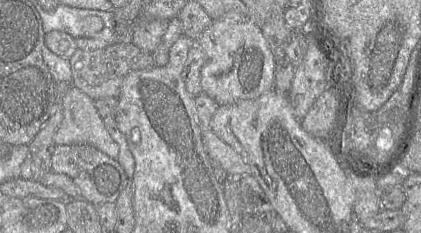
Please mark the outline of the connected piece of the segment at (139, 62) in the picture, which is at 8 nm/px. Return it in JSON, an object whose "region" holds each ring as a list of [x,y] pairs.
{"region":[[[132,42],[114,43],[94,51],[76,49],[69,62],[72,73],[72,85],[93,101],[106,98],[118,99],[122,83],[129,73],[148,70],[155,66],[152,54],[142,51]]]}

